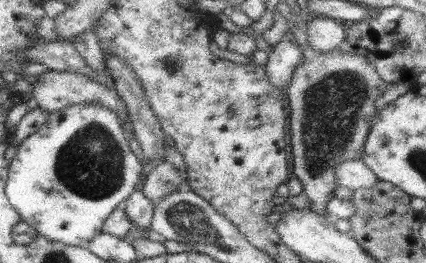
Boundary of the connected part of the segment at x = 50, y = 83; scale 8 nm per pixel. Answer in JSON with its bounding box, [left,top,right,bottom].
[29,70,129,125]

